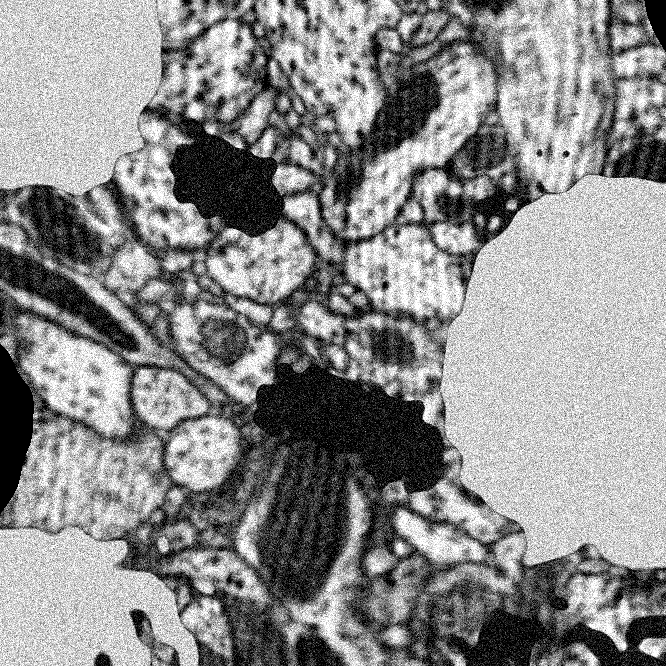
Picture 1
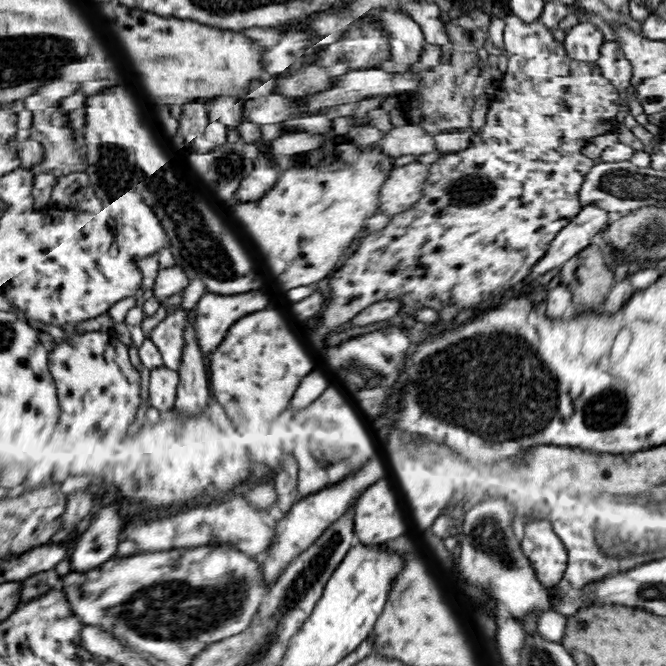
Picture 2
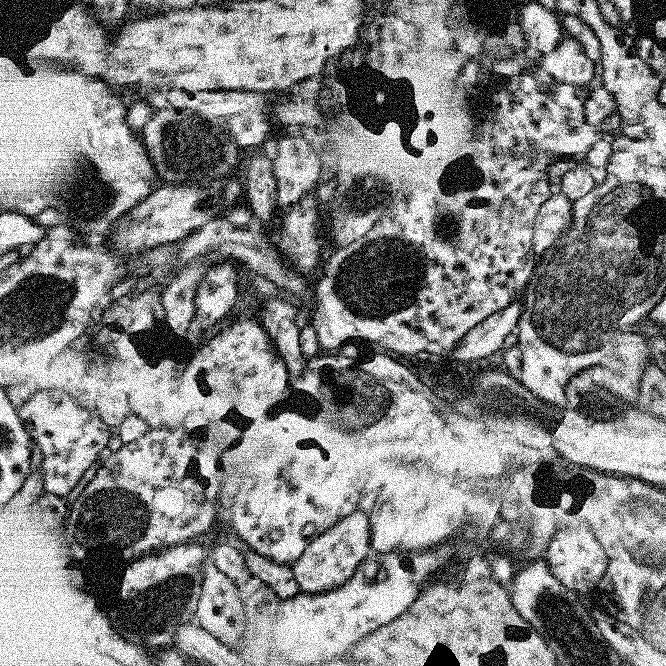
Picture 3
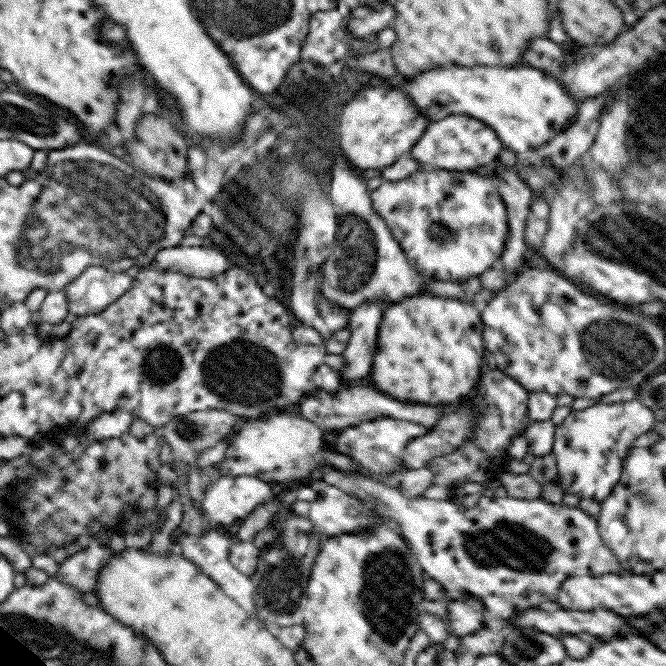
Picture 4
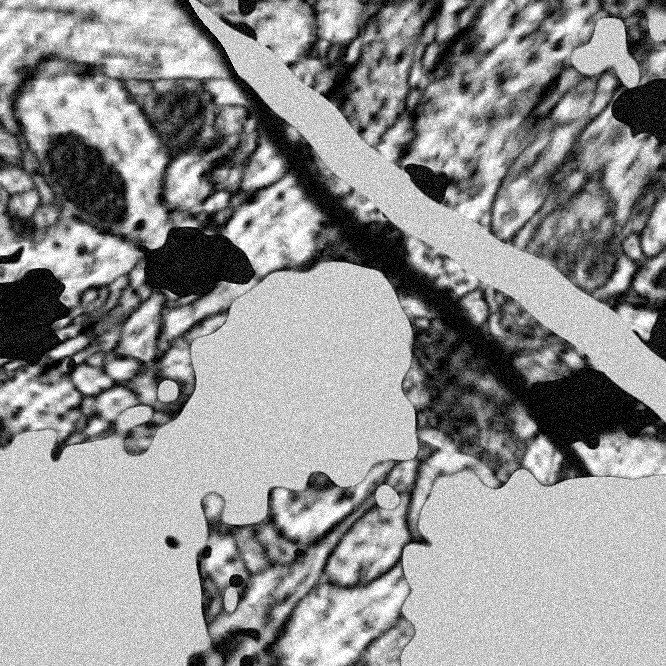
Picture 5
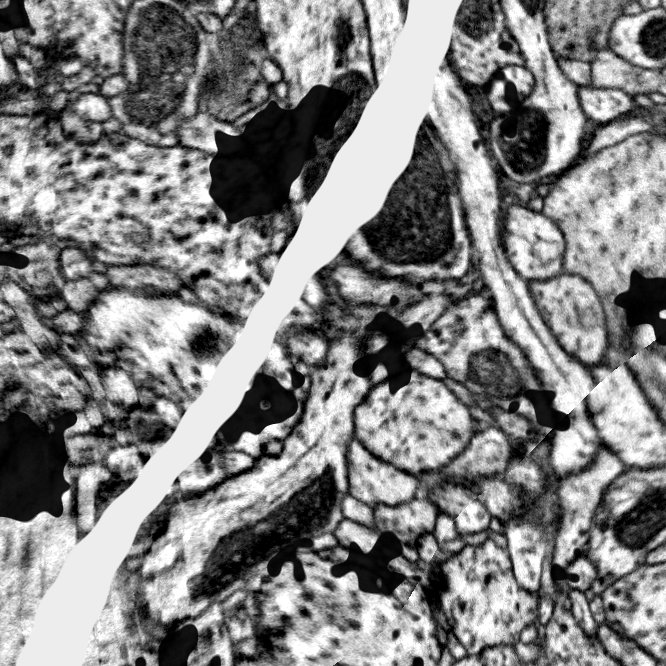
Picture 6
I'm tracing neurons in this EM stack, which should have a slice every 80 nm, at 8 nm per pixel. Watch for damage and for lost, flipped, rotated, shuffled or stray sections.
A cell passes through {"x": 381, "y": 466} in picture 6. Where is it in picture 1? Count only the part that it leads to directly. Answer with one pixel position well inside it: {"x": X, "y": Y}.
{"x": 401, "y": 268}

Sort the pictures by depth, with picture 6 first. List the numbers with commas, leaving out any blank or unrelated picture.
6, 2, 1, 5, 4, 3

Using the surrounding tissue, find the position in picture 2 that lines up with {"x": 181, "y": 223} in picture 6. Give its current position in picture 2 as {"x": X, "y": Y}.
{"x": 483, "y": 217}

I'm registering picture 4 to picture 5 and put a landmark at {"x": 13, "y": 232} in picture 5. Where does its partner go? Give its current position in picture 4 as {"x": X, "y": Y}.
{"x": 473, "y": 607}

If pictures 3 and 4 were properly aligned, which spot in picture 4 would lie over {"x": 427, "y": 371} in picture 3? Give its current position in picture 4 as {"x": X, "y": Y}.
{"x": 277, "y": 274}

